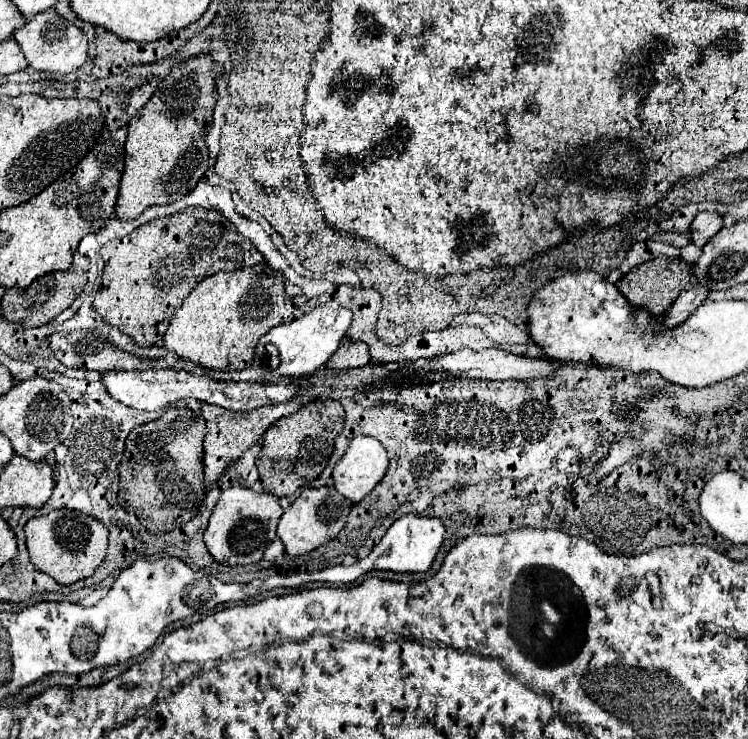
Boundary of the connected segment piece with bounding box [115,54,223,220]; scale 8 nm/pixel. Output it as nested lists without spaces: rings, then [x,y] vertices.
[[[207,54],[189,58],[171,70],[151,100],[131,118],[125,142],[125,170],[115,204],[115,216],[119,220],[133,220],[149,206],[181,200],[205,176],[205,134],[213,124],[211,114],[217,104],[215,78],[221,74],[221,68]]]

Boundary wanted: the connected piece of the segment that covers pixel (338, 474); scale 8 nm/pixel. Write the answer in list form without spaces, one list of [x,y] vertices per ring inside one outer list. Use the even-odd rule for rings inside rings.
[[[357,436],[357,438],[351,440],[345,456],[335,464],[333,484],[347,500],[357,504],[381,482],[381,478],[387,472],[387,466],[389,466],[389,458],[387,458],[387,452],[385,452],[383,444],[375,438],[369,438],[369,436]]]

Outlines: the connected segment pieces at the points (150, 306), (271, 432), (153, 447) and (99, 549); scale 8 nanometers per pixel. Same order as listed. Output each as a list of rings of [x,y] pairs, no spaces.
[[[187,208],[179,214],[143,224],[133,234],[103,246],[101,256],[105,260],[105,268],[101,274],[101,286],[97,290],[93,308],[107,324],[117,326],[121,334],[131,336],[133,342],[141,348],[153,346],[161,340],[173,312],[183,304],[185,296],[203,278],[221,270],[237,270],[245,266],[255,266],[263,260],[257,248],[249,244],[247,238],[237,234],[235,226],[227,218],[223,218],[217,210],[203,210],[203,208]]]
[[[315,400],[305,404],[297,412],[277,420],[265,432],[263,450],[257,458],[263,490],[277,498],[283,498],[283,496],[293,496],[295,490],[315,480],[325,470],[327,460],[333,454],[333,442],[343,428],[343,416],[345,410],[341,402]]]
[[[173,406],[161,418],[141,424],[129,432],[125,440],[123,460],[119,462],[119,504],[133,512],[139,522],[147,528],[149,534],[165,534],[173,528],[189,522],[197,512],[199,504],[205,500],[203,488],[203,438],[205,438],[205,420],[189,408]]]
[[[55,510],[41,518],[31,518],[25,524],[29,558],[37,570],[49,574],[57,584],[73,584],[93,576],[95,568],[103,562],[107,550],[107,528],[89,514],[75,510]]]

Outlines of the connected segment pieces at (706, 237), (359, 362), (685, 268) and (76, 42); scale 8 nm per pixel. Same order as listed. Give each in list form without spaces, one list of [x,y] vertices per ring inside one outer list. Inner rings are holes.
[[[699,212],[691,224],[691,242],[703,248],[719,230],[723,228],[723,218],[715,212]]]
[[[343,340],[341,348],[329,358],[329,364],[325,364],[325,366],[333,368],[333,370],[349,370],[349,368],[367,366],[367,364],[369,364],[367,344],[365,342]]]
[[[657,258],[639,264],[629,274],[625,274],[617,282],[617,290],[637,308],[645,308],[653,312],[653,316],[661,316],[677,300],[681,290],[691,288],[691,284],[693,284],[693,266],[689,262],[685,262],[683,258]]]
[[[45,10],[33,18],[29,18],[17,32],[13,32],[15,42],[21,46],[21,52],[29,64],[29,68],[37,72],[53,72],[53,74],[69,74],[75,72],[87,60],[87,36],[55,10]]]

